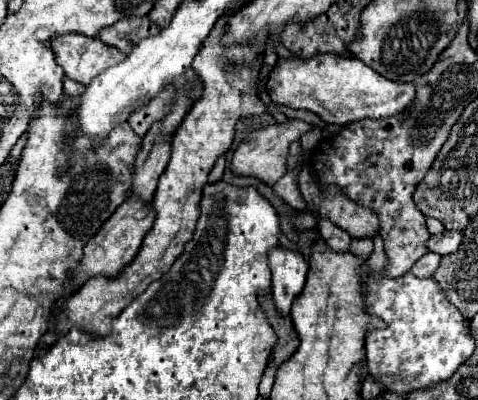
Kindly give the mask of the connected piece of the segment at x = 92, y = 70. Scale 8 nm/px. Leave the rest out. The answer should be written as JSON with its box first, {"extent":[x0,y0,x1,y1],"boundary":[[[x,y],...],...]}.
{"extent":[51,34,125,86],"boundary":[[[65,34],[53,38],[51,48],[55,50],[55,60],[59,66],[63,66],[65,74],[85,86],[109,66],[125,60],[125,54],[117,48],[81,34]]]}

